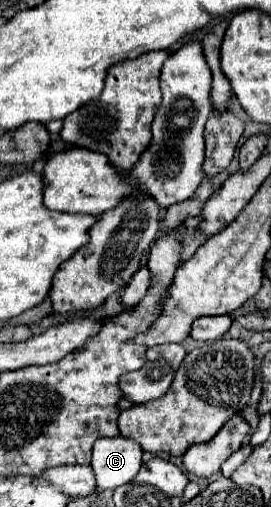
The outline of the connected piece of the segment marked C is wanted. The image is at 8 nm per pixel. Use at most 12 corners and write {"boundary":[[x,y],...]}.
{"boundary":[[126,437],[98,439],[92,469],[98,491],[130,483],[142,449]]}

